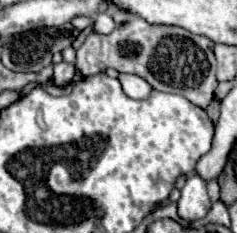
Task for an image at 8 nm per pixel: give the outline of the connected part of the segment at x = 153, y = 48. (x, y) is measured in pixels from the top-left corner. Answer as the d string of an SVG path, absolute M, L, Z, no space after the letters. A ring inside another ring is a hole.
M132 16L110 34L88 34L84 44L78 48L76 68L82 76L92 76L106 68L136 74L154 90L180 94L204 110L214 100L214 90L218 86L212 48L214 42L206 36L196 36L176 26L152 26L146 20Z

